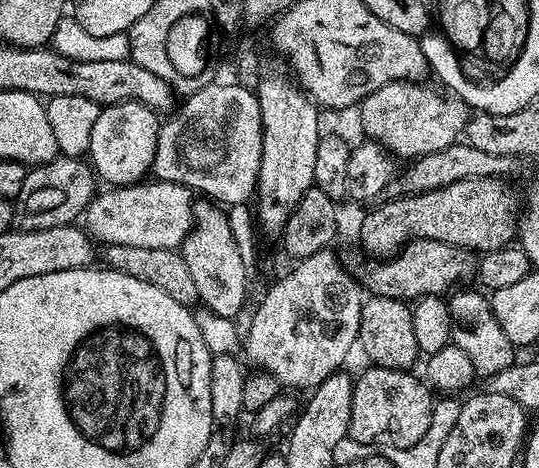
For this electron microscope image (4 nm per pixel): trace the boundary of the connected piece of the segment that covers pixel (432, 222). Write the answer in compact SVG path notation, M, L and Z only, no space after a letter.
M489 176L488 178L464 178L460 182L452 182L452 186L440 186L440 190L428 190L424 194L416 194L415 196L396 196L396 197L387 199L385 201L387 204L379 203L377 206L374 206L374 207L379 206L379 208L372 209L371 212L368 213L367 216L363 218L362 229L360 229L358 232L359 238L362 239L362 248L366 252L371 252L371 254L374 255L374 258L389 258L393 256L394 253L397 252L399 248L402 248L404 245L409 244L410 241L412 240L435 240L436 242L444 242L445 244L451 244L452 246L456 246L457 248L465 248L474 254L481 254L483 252L491 252L492 250L500 250L501 248L513 245L518 235L518 218L520 215L520 196L519 196L519 193L517 196L517 194L514 193L513 190L510 189L509 186L506 184L509 184L509 183L507 183L505 179L502 179L496 176Z

